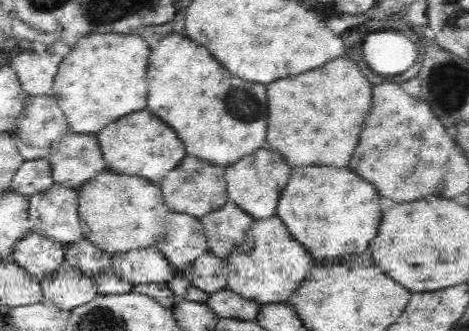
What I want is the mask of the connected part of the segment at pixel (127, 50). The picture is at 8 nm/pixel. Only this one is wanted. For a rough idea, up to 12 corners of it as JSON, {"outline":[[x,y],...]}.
{"outline":[[87,35],[53,95],[71,133],[101,131],[147,103],[149,44]]}

